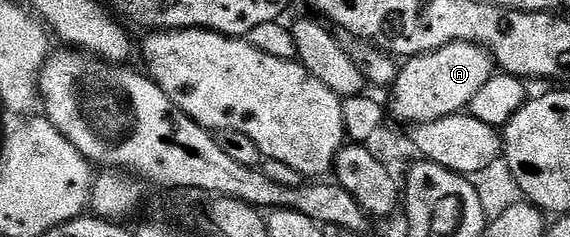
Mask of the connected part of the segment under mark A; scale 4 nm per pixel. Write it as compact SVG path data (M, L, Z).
M450 43L436 51L430 51L424 55L413 55L406 60L407 63L398 68L394 83L389 88L391 94L391 107L399 119L411 119L410 121L430 121L432 119L444 119L450 115L458 115L470 108L473 96L489 81L491 75L496 74L497 64L491 58L490 53L484 47L478 47L475 43Z

